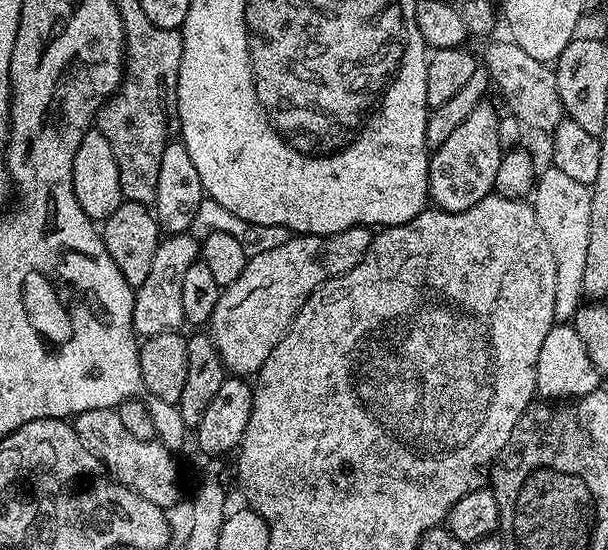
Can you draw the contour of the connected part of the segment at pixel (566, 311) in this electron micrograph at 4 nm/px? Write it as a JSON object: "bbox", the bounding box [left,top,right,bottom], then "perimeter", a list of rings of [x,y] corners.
{"bbox":[531,165,591,323],"perimeter":[[[546,165],[537,175],[531,205],[539,229],[555,256],[555,319],[558,323],[572,323],[578,307],[583,302],[583,271],[587,261],[587,239],[591,216],[591,189],[579,184],[572,176],[559,172],[555,165]]]}

